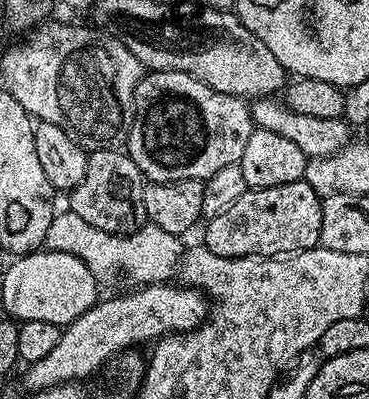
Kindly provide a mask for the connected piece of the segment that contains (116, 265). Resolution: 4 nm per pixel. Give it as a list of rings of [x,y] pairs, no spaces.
[[[58,211],[48,227],[45,248],[59,249],[61,253],[71,253],[79,257],[84,264],[90,266],[99,286],[106,287],[109,281],[121,273],[138,281],[134,283],[139,286],[144,286],[169,282],[177,274],[184,252],[182,241],[183,238],[179,234],[169,233],[149,223],[144,223],[134,233],[123,235],[100,231],[100,227],[92,227],[92,223],[80,219],[80,215]]]

